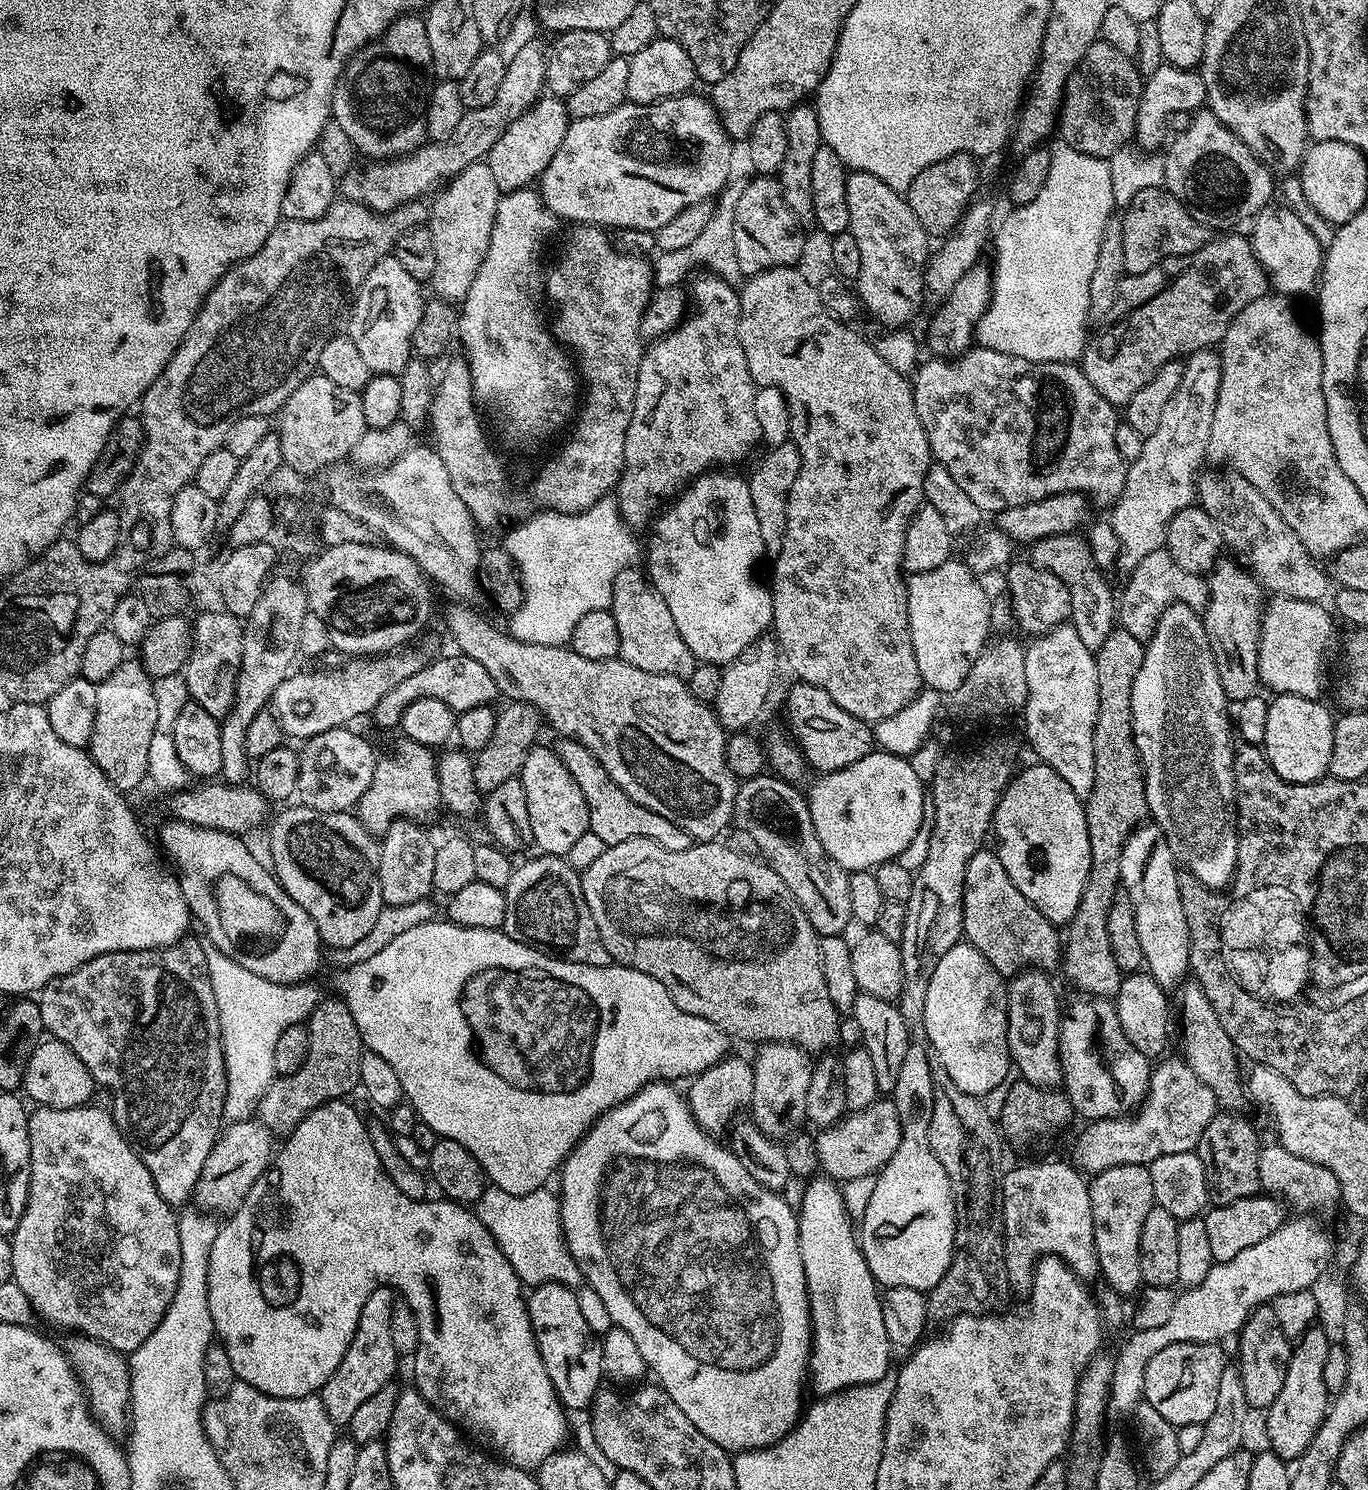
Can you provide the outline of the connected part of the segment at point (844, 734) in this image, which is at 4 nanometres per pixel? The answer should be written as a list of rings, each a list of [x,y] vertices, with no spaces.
[[[803,682],[793,683],[788,692],[788,724],[792,727],[795,743],[804,754],[809,765],[817,768],[817,773],[837,772],[863,756],[867,756],[874,748],[874,732],[864,721],[846,714],[826,690],[818,690],[818,686],[810,686]]]

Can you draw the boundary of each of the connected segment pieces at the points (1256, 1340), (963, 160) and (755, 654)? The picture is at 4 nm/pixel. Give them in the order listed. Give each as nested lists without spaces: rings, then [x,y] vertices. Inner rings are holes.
[[[1270,1306],[1255,1308],[1248,1316],[1248,1321],[1238,1333],[1240,1340],[1240,1361],[1238,1367],[1242,1378],[1242,1388],[1246,1390],[1246,1402],[1249,1409],[1267,1410],[1278,1398],[1282,1390],[1282,1382],[1286,1382],[1286,1370],[1290,1366],[1293,1341],[1278,1326],[1278,1318],[1274,1318],[1274,1310]]]
[[[969,152],[950,154],[950,158],[942,158],[942,162],[934,162],[910,182],[906,199],[910,210],[914,210],[914,218],[922,222],[922,230],[930,238],[943,238],[949,232],[956,231],[956,226],[964,216],[969,204],[977,195],[976,187],[980,184],[980,168],[977,157]]]
[[[761,638],[738,659],[723,665],[722,683],[718,689],[718,698],[714,701],[714,711],[725,733],[751,729],[751,724],[763,714],[764,703],[776,680],[776,660],[778,664],[778,645],[775,639]]]

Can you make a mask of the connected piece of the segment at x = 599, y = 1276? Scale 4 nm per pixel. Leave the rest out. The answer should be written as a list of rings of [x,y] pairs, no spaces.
[[[657,1082],[655,1084],[647,1084],[641,1092],[635,1092],[628,1100],[622,1101],[618,1106],[614,1106],[605,1112],[572,1148],[571,1154],[564,1159],[562,1167],[558,1172],[558,1181],[560,1180],[560,1188],[558,1187],[558,1199],[560,1201],[560,1221],[562,1222],[562,1230],[564,1231],[564,1241],[570,1250],[570,1254],[574,1258],[574,1262],[578,1266],[583,1283],[592,1287],[598,1292],[602,1298],[606,1311],[610,1314],[613,1325],[621,1327],[622,1330],[629,1332],[634,1343],[638,1346],[639,1353],[645,1359],[647,1371],[655,1377],[661,1388],[666,1394],[670,1394],[670,1398],[674,1402],[674,1406],[678,1406],[678,1410],[682,1410],[682,1414],[686,1414],[686,1418],[690,1418],[690,1422],[694,1422],[694,1426],[698,1426],[698,1430],[702,1430],[702,1434],[706,1434],[706,1438],[710,1438],[710,1442],[718,1442],[718,1446],[722,1446],[729,1454],[737,1452],[749,1452],[755,1448],[769,1448],[771,1444],[777,1444],[780,1439],[788,1433],[796,1424],[802,1415],[802,1405],[804,1400],[804,1388],[806,1392],[806,1377],[808,1374],[808,1354],[812,1347],[812,1333],[810,1331],[810,1321],[808,1319],[808,1291],[806,1290],[806,1274],[802,1270],[802,1258],[800,1257],[800,1247],[798,1246],[798,1226],[796,1225],[797,1213],[785,1202],[783,1195],[779,1192],[772,1192],[769,1188],[763,1188],[758,1182],[754,1182],[754,1178],[750,1178],[746,1166],[742,1166],[742,1162],[738,1162],[736,1153],[731,1147],[719,1144],[715,1135],[703,1132],[698,1126],[698,1122],[693,1118],[692,1112],[688,1109],[688,1101],[683,1095],[680,1096],[675,1092],[673,1085],[668,1082]]]

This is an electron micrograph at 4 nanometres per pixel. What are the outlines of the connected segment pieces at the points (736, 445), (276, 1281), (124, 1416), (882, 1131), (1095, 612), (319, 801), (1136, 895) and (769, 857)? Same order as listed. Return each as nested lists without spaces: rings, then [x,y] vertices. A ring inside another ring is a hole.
[[[704,275],[693,282],[692,292],[690,288],[690,315],[673,332],[651,341],[638,366],[634,414],[630,430],[626,430],[624,469],[614,489],[620,516],[633,529],[644,523],[645,527],[665,502],[671,501],[697,476],[717,466],[736,466],[732,464],[746,459],[748,451],[760,440],[760,420],[756,417],[758,386],[750,378],[750,366],[746,366],[746,354],[742,354],[738,338],[740,293],[719,276]]]
[[[347,1099],[343,1100],[327,1100],[322,1106],[318,1106],[318,1110],[314,1110],[310,1114],[306,1114],[306,1118],[302,1118],[302,1122],[298,1122],[298,1126],[289,1136],[283,1137],[281,1146],[274,1156],[274,1172],[276,1168],[276,1180],[268,1180],[262,1178],[258,1182],[254,1182],[254,1186],[250,1190],[250,1194],[236,1208],[235,1212],[227,1217],[225,1224],[221,1223],[216,1230],[216,1237],[210,1246],[210,1266],[208,1267],[208,1301],[210,1302],[210,1318],[216,1327],[216,1336],[219,1343],[226,1350],[226,1354],[230,1358],[230,1366],[234,1366],[234,1374],[237,1381],[241,1384],[249,1384],[258,1390],[262,1390],[271,1396],[278,1398],[298,1398],[299,1396],[311,1396],[319,1393],[320,1388],[330,1378],[330,1374],[334,1374],[334,1370],[338,1370],[338,1362],[342,1362],[342,1354],[346,1354],[346,1350],[350,1346],[350,1342],[354,1338],[354,1330],[358,1330],[358,1314],[365,1304],[366,1298],[370,1298],[370,1294],[376,1288],[391,1288],[395,1290],[414,1310],[414,1314],[418,1318],[418,1334],[420,1335],[420,1346],[422,1349],[422,1357],[424,1356],[424,1365],[416,1372],[416,1381],[414,1387],[416,1391],[422,1394],[422,1398],[426,1398],[426,1402],[431,1408],[435,1408],[440,1415],[448,1419],[451,1424],[455,1424],[465,1437],[471,1438],[481,1449],[487,1450],[493,1457],[499,1458],[505,1464],[513,1464],[515,1468],[526,1468],[529,1470],[539,1469],[542,1461],[550,1458],[550,1454],[561,1451],[564,1435],[568,1432],[568,1420],[566,1409],[561,1404],[554,1386],[550,1382],[550,1374],[546,1374],[546,1366],[542,1366],[542,1354],[536,1345],[534,1338],[534,1330],[530,1326],[530,1318],[528,1317],[528,1306],[526,1303],[526,1292],[522,1287],[518,1274],[514,1274],[514,1266],[510,1266],[510,1262],[506,1262],[506,1254],[502,1254],[502,1250],[498,1250],[498,1246],[494,1242],[494,1238],[490,1234],[490,1230],[486,1230],[486,1226],[482,1226],[482,1222],[476,1217],[465,1205],[457,1204],[454,1200],[447,1198],[439,1198],[440,1200],[432,1200],[433,1198],[425,1198],[423,1200],[415,1200],[414,1198],[406,1198],[406,1194],[402,1194],[402,1190],[398,1190],[398,1186],[394,1186],[394,1182],[390,1178],[390,1174],[386,1174],[386,1170],[382,1166],[382,1162],[378,1158],[378,1154],[374,1150],[374,1146],[370,1142],[370,1134],[368,1133],[368,1124],[363,1120],[354,1109],[348,1105]]]
[[[72,1334],[67,1338],[68,1360],[76,1372],[76,1379],[80,1381],[84,1395],[88,1397],[88,1407],[91,1408],[93,1416],[103,1424],[109,1434],[117,1434],[123,1428],[125,1431],[130,1420],[130,1374],[125,1353],[115,1352],[110,1346],[91,1340],[89,1336]]]
[[[878,1098],[863,1112],[852,1112],[837,1123],[821,1127],[815,1138],[819,1171],[827,1179],[845,1182],[870,1176],[890,1162],[890,1158],[894,1158],[894,1150],[898,1150],[902,1138],[900,1115],[891,1098]]]
[[[1071,532],[1058,534],[1050,538],[1042,538],[1038,543],[1031,545],[1030,559],[1034,566],[1042,570],[1050,570],[1070,590],[1070,606],[1072,615],[1070,622],[1074,630],[1078,630],[1078,638],[1082,638],[1086,650],[1095,654],[1102,642],[1110,638],[1110,634],[1118,624],[1118,600],[1108,589],[1108,580],[1105,573],[1094,562],[1094,554],[1090,550],[1087,539],[1083,535]]]
[[[348,726],[326,730],[326,734],[318,734],[303,741],[298,752],[300,765],[298,766],[298,786],[296,787],[299,803],[303,807],[322,810],[323,812],[346,812],[355,809],[362,798],[362,794],[366,794],[376,769],[378,756],[377,753],[372,753],[371,746],[358,733],[351,732],[352,730]]]
[[[1145,822],[1130,834],[1130,838],[1122,850],[1120,883],[1123,891],[1130,894],[1130,902],[1134,906],[1134,927],[1138,930],[1138,943],[1142,945],[1144,968],[1148,975],[1158,982],[1158,986],[1162,986],[1165,990],[1179,989],[1185,983],[1184,975],[1189,975],[1190,972],[1188,967],[1192,949],[1190,914],[1182,902],[1180,883],[1178,882],[1178,865],[1172,856],[1170,842],[1166,842],[1166,834],[1162,834],[1162,830],[1155,822]]]
[[[761,774],[743,781],[736,789],[732,824],[752,839],[764,863],[786,882],[817,936],[839,936],[847,933],[848,924],[853,923],[849,873],[826,854],[814,830],[805,793],[796,788],[799,787],[775,774]]]

